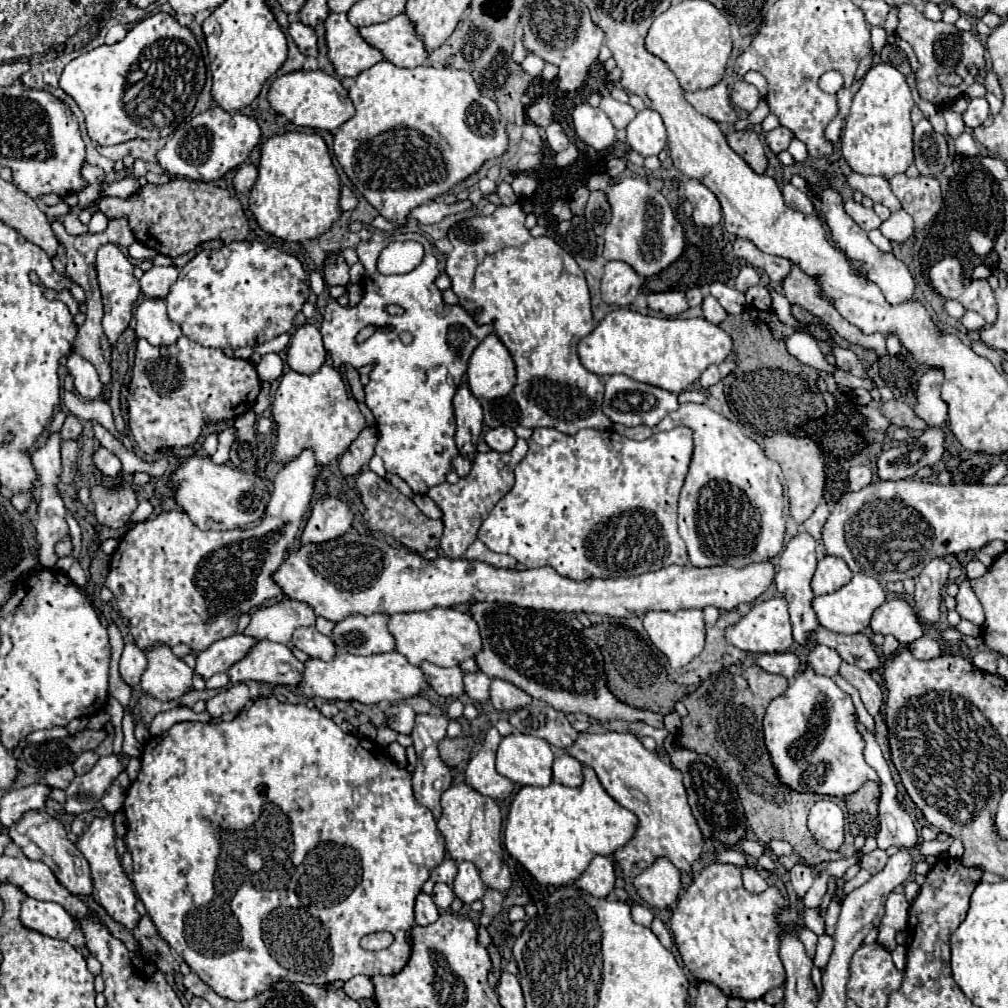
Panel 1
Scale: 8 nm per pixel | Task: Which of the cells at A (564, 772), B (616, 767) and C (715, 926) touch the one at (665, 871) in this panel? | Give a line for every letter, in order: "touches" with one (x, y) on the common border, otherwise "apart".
A: apart
B: touches (655, 860)
C: touches (678, 896)

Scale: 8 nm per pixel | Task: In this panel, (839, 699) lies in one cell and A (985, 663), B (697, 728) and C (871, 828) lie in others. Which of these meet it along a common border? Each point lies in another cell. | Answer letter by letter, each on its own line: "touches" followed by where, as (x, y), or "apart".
A: apart
B: touches (772, 761)
C: touches (861, 786)

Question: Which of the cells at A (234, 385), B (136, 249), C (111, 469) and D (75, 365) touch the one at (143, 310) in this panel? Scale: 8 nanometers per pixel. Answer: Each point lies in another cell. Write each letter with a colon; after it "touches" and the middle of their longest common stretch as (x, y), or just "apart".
A: touches (159, 346)
B: apart
C: apart
D: apart

